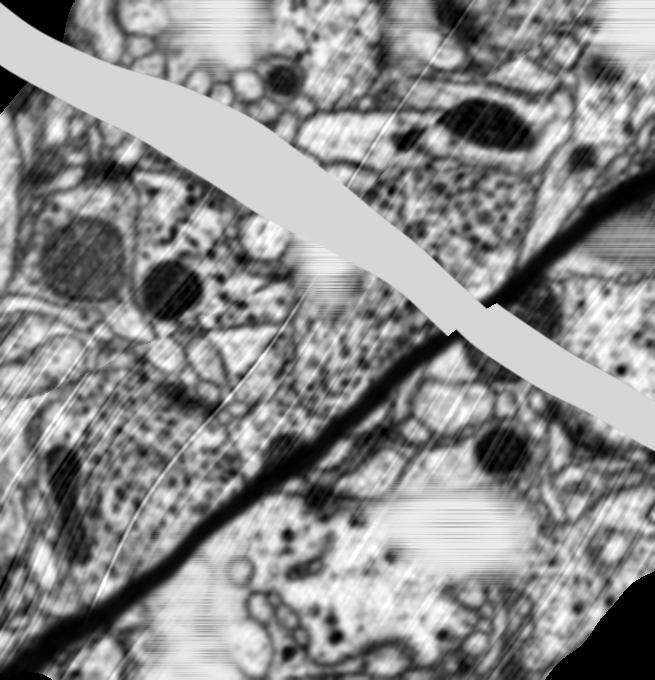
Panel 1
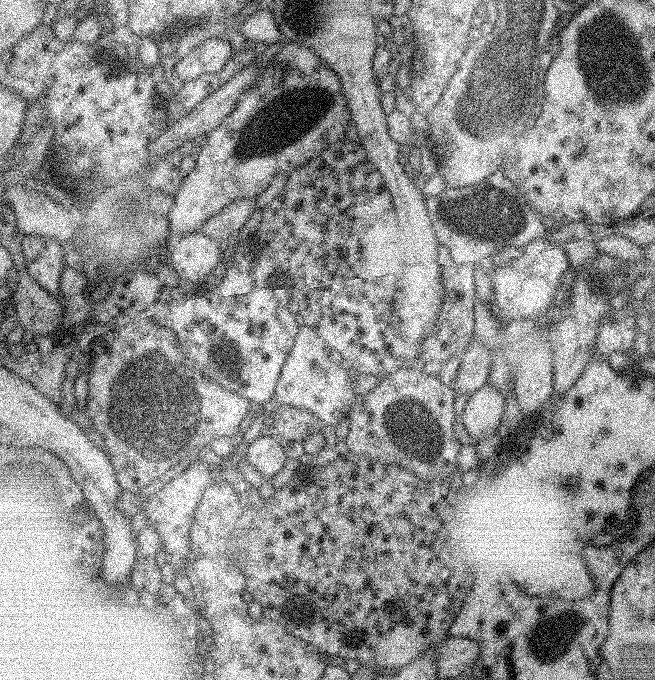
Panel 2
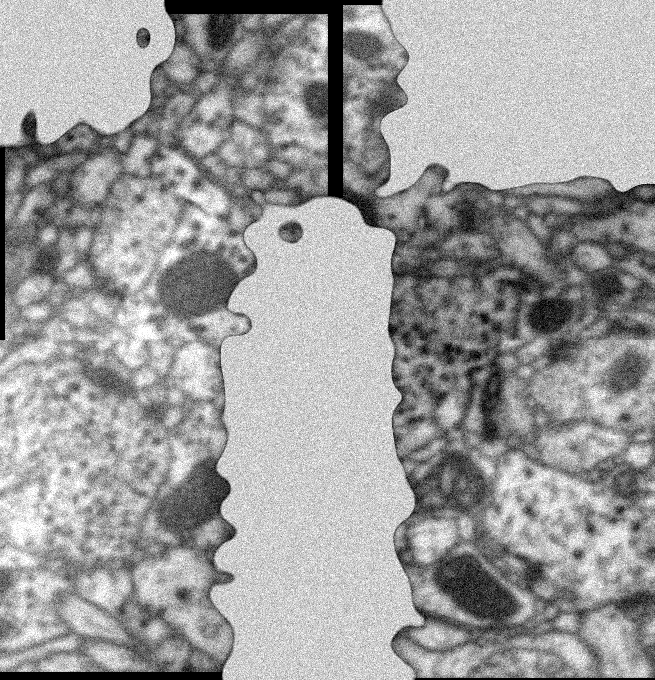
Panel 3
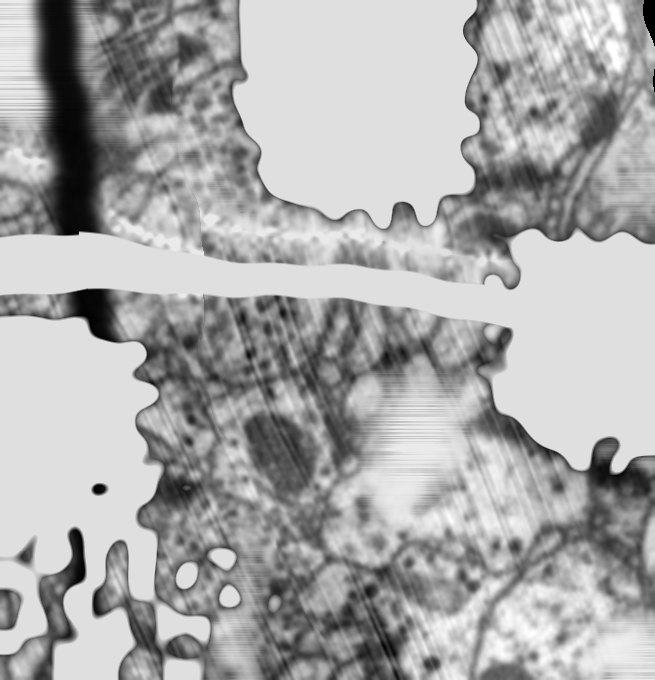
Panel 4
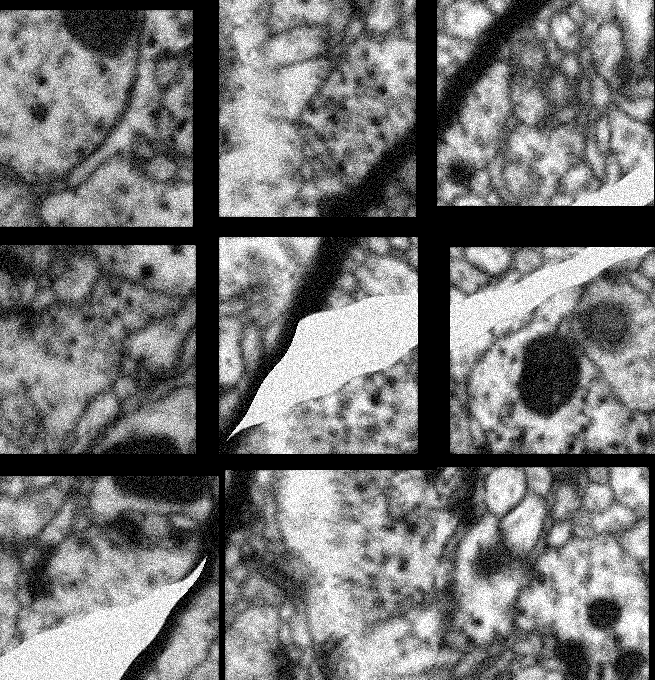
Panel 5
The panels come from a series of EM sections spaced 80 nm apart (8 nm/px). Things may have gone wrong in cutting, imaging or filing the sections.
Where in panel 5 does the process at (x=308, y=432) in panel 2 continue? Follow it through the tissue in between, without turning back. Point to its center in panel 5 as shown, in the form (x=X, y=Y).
(x=459, y=274)

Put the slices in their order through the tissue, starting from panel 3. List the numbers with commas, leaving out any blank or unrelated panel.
3, 5, 4, 1, 2

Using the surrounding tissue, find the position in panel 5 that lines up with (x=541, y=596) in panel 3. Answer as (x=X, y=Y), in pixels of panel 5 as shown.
(x=101, y=521)

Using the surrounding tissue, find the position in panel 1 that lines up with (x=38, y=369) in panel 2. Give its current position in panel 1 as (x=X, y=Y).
(x=41, y=145)

